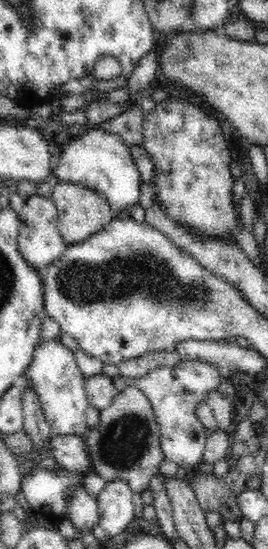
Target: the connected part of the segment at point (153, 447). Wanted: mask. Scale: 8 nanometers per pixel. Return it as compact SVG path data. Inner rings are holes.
M126 387L100 412L98 427L90 428L84 435L93 457L93 472L106 482L118 477L123 479L134 494L143 492L150 479L159 474L160 462L165 459L160 429L146 394L137 387Z

